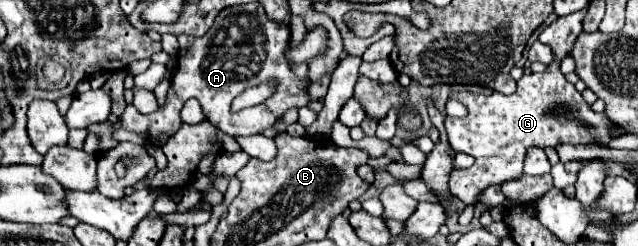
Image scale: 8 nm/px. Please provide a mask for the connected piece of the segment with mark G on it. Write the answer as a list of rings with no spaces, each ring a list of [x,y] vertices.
[[[557,61],[551,63],[545,73],[521,77],[513,95],[503,95],[499,91],[493,91],[491,95],[453,91],[449,97],[461,101],[469,111],[467,117],[445,117],[445,129],[453,151],[475,157],[475,163],[469,169],[451,171],[449,189],[465,205],[473,205],[485,187],[519,177],[529,147],[555,147],[557,143],[607,147],[611,143],[611,137],[607,135],[607,131],[611,131],[611,121],[605,111],[595,113],[591,105],[585,103],[581,93],[565,81]]]

